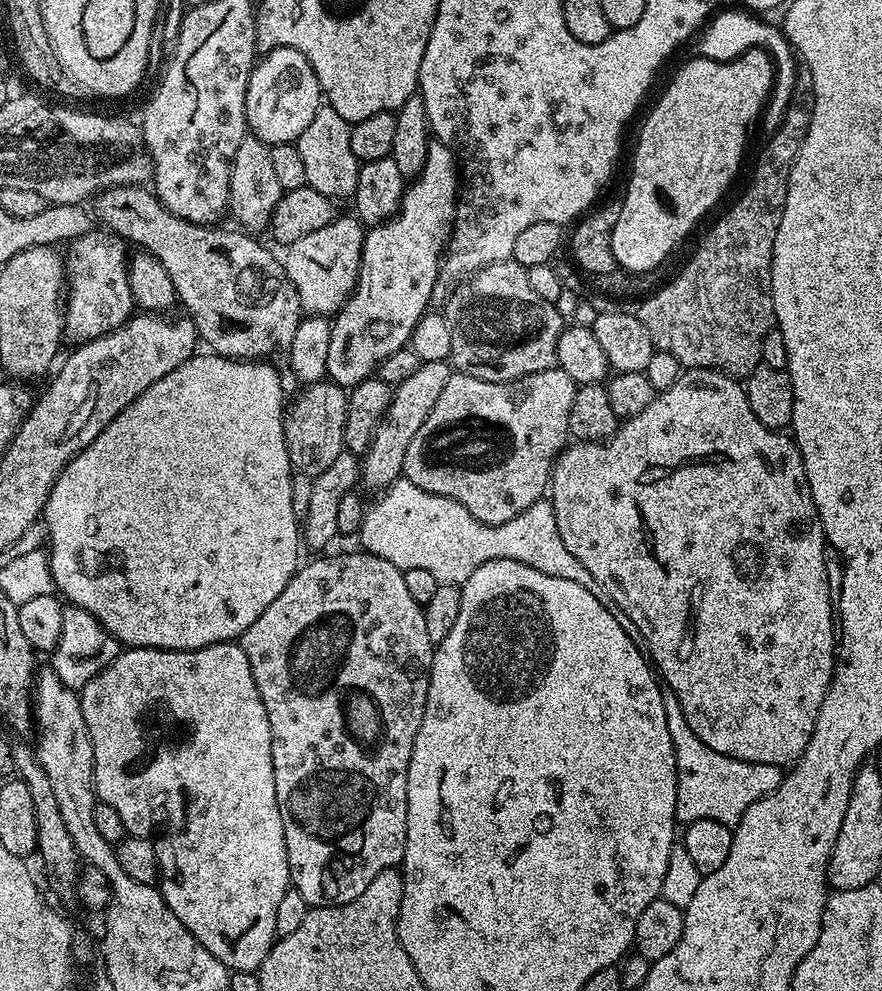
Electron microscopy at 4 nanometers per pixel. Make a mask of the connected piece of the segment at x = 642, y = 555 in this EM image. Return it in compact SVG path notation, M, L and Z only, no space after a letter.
M689 368L681 371L678 382L674 382L674 386L670 386L665 392L656 393L654 402L650 402L650 406L646 406L646 410L642 410L642 414L623 421L617 427L616 435L603 442L576 442L565 447L559 458L556 459L556 465L552 468L550 499L554 510L554 522L558 522L558 534L562 534L562 542L566 542L566 550L570 550L570 554L574 554L574 558L578 558L578 562L582 562L582 566L586 566L586 570L590 570L590 574L594 574L594 582L598 582L598 586L602 586L602 590L606 590L606 594L610 594L612 603L617 604L626 614L626 618L630 618L630 622L634 622L637 633L641 637L644 635L643 647L646 649L651 663L658 669L663 683L668 684L670 690L674 690L678 702L682 702L682 714L686 718L690 730L694 730L694 734L698 734L698 738L702 738L702 742L706 742L706 746L710 746L710 750L718 750L718 754L726 754L730 758L781 766L788 766L799 760L814 734L814 722L818 718L822 698L826 698L826 690L832 681L834 653L838 648L838 640L834 635L834 598L830 594L830 586L826 578L826 562L824 561L826 541L820 515L814 506L814 498L810 494L810 482L806 478L806 470L800 452L796 448L795 439L783 431L762 426L762 422L758 422L758 418L754 418L754 410L750 410L745 385L739 379L728 376L724 372L718 372L715 368Z

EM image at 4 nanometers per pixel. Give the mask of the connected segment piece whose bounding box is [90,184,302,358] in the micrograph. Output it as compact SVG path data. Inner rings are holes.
M138 184L97 192L90 201L90 208L95 219L99 223L101 220L105 224L101 225L111 235L119 236L129 245L137 244L137 249L148 252L158 258L162 266L166 266L166 274L170 274L170 282L174 282L179 303L182 308L184 304L183 311L194 322L197 337L203 343L205 340L215 355L264 358L267 357L264 356L267 352L276 352L279 348L280 351L287 349L302 319L298 290L294 290L294 282L290 282L281 257L275 256L270 249L263 248L256 241L259 239L255 235L244 230L231 232L228 228L220 228L221 226L195 224L178 218L156 197L155 191Z

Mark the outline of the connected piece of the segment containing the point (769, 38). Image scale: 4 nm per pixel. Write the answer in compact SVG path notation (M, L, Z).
M735 6L727 10L717 11L705 23L702 29L704 41L701 42L698 52L699 55L704 56L707 60L733 60L741 56L743 52L749 52L751 48L763 48L772 57L774 65L772 91L762 113L762 124L764 120L765 133L771 134L777 132L782 126L782 118L792 101L792 93L795 90L796 84L798 60L794 55L792 45L789 44L783 31L777 25L775 28L774 25L767 24L764 20L767 19Z

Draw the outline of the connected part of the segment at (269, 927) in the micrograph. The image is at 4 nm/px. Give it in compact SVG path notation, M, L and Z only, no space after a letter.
M225 642L195 648L189 652L165 652L162 648L128 648L121 651L114 662L104 667L79 693L82 714L90 730L94 746L94 774L99 803L114 806L118 818L122 818L125 833L143 836L151 840L154 854L158 858L160 879L158 887L166 906L178 914L178 922L218 958L225 968L238 972L256 972L261 962L278 937L274 930L274 910L278 901L290 887L286 838L282 826L282 814L278 810L278 798L274 790L274 766L272 765L272 735L270 722L266 718L266 706L262 706L250 662L239 643Z

